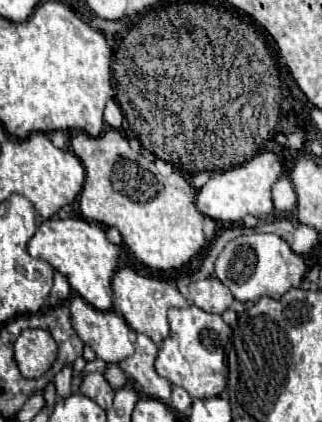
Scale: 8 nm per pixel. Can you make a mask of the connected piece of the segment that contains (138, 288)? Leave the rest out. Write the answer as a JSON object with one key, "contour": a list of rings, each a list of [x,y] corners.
{"contour":[[[120,268],[114,274],[112,290],[114,290],[114,310],[124,316],[124,320],[128,322],[128,326],[134,332],[148,334],[156,344],[162,342],[170,332],[168,330],[168,318],[166,318],[168,308],[172,308],[172,306],[188,308],[186,298],[176,290],[174,284],[170,284],[166,280],[152,278],[152,276],[136,274],[132,268]]]}

